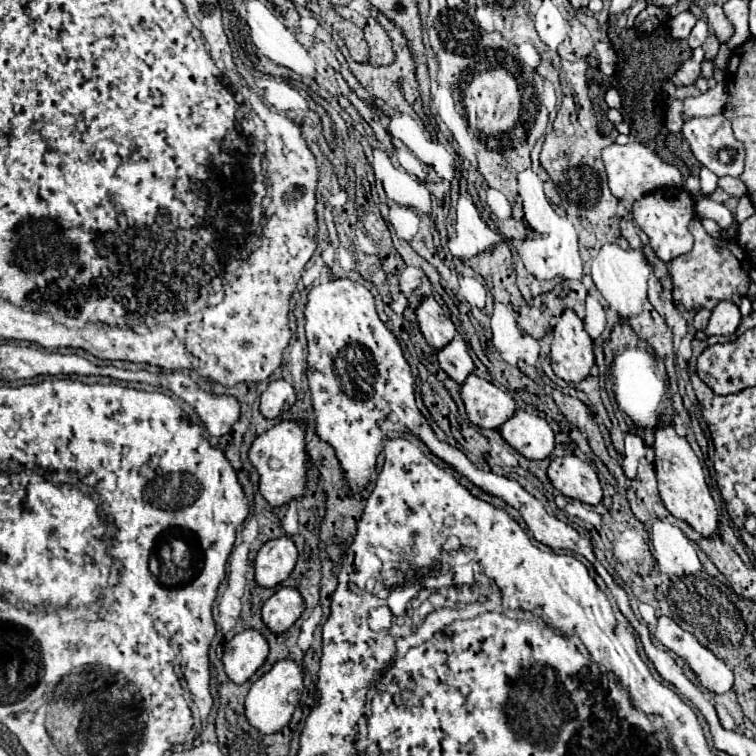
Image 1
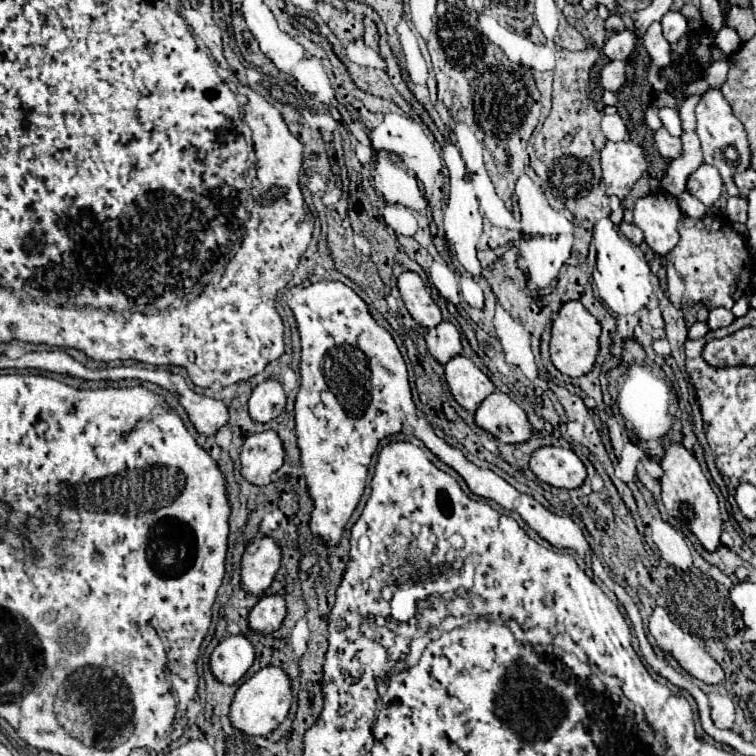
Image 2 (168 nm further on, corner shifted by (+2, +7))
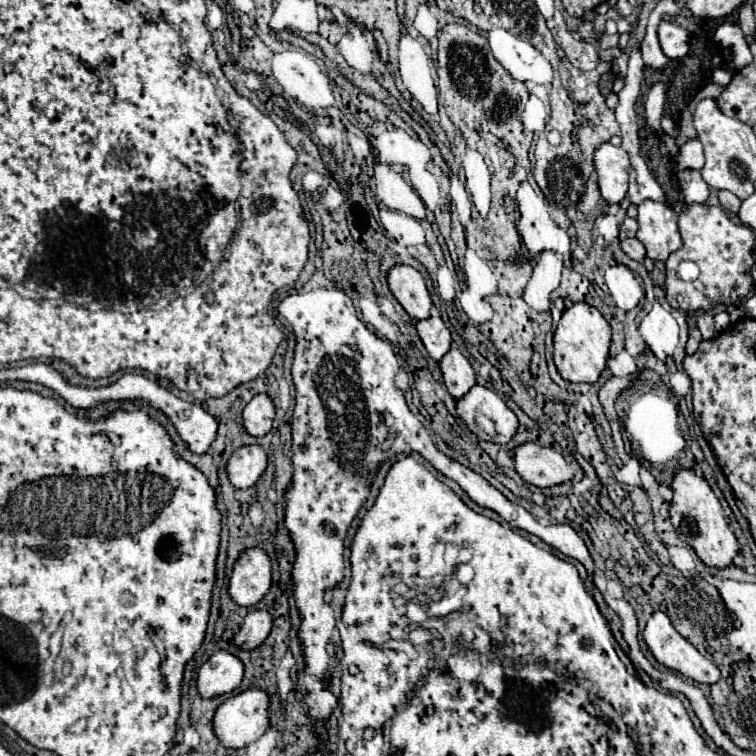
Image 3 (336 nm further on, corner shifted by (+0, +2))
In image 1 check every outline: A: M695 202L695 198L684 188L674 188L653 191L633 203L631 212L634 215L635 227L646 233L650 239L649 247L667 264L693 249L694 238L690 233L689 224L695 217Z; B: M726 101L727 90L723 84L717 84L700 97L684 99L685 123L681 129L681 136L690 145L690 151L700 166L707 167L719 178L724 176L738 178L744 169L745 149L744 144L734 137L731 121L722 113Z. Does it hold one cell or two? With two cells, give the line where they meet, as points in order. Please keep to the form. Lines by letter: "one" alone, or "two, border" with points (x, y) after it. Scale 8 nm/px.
A: one
B: two, border (721, 113), (694, 116), (685, 120)

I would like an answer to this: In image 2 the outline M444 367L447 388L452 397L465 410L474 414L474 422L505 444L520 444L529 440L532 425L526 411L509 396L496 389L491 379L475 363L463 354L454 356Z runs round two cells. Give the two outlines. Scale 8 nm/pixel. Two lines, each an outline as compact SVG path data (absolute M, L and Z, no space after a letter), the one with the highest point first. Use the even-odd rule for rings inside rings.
M463 354L454 356L444 367L447 388L452 397L465 410L474 413L480 402L495 392L491 379Z
M498 389L480 402L474 411L474 422L505 444L520 444L529 440L532 425L526 411Z

